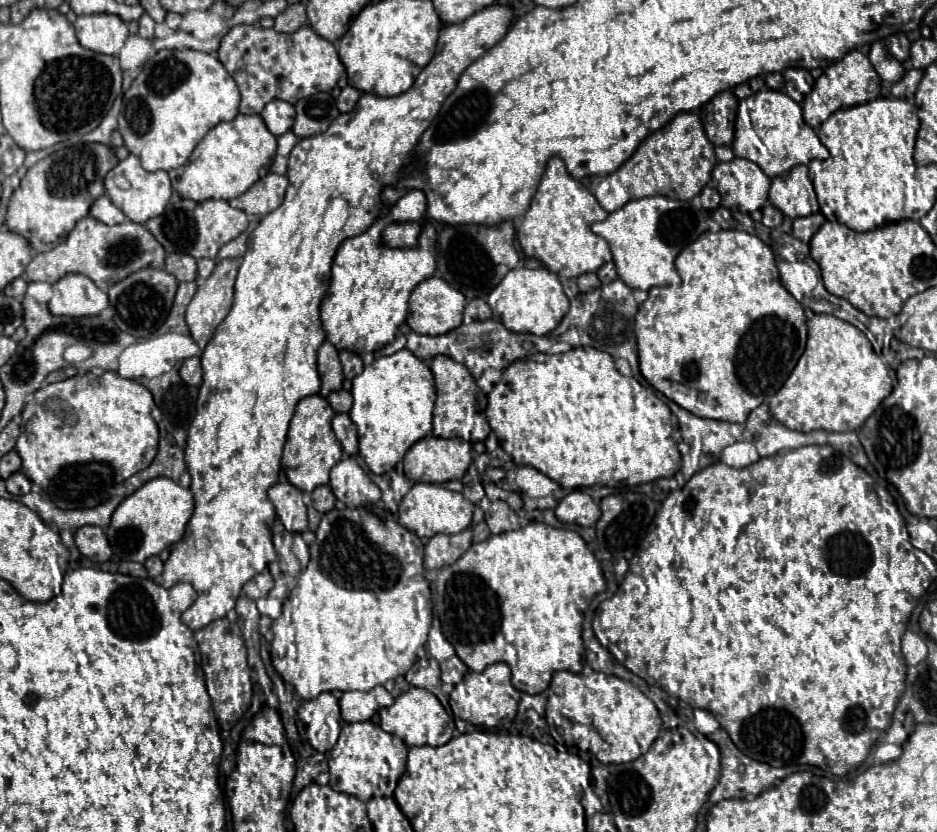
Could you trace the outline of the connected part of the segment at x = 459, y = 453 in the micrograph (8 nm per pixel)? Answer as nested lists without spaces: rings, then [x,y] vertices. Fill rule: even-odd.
[[[426,436],[418,440],[404,456],[404,474],[412,482],[432,482],[432,484],[444,484],[448,480],[462,480],[468,466],[472,464],[472,444],[464,442],[460,438],[436,438]]]

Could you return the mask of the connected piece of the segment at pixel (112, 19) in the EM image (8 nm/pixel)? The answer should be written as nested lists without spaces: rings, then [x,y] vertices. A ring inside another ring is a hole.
[[[114,14],[78,16],[74,26],[78,42],[84,48],[100,54],[118,56],[128,38],[128,26]]]

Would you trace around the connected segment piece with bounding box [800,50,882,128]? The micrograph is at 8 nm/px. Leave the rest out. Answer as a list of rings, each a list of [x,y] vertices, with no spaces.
[[[858,50],[848,52],[840,62],[834,62],[824,70],[824,74],[816,80],[812,92],[802,100],[800,106],[802,106],[802,114],[804,114],[806,124],[812,126],[812,128],[820,128],[820,124],[832,112],[840,110],[840,108],[850,108],[850,106],[856,106],[856,104],[864,104],[864,102],[870,102],[870,100],[878,98],[880,82],[882,80],[876,74],[876,70],[872,68],[866,54],[862,54]]]

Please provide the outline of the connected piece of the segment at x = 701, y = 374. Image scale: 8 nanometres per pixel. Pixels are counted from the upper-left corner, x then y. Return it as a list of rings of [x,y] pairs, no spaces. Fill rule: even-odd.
[[[720,230],[720,232],[704,232],[700,238],[696,238],[690,246],[687,246],[676,258],[676,270],[682,278],[682,284],[673,286],[654,287],[648,292],[648,300],[640,304],[640,310],[636,314],[634,334],[638,338],[638,358],[640,358],[640,372],[642,376],[660,390],[666,398],[674,400],[678,406],[686,408],[688,412],[700,416],[700,418],[714,418],[714,420],[726,420],[726,422],[746,422],[748,414],[758,408],[766,396],[774,396],[790,372],[794,370],[798,358],[804,352],[808,331],[806,328],[806,316],[802,304],[782,286],[776,256],[770,246],[766,246],[760,238],[740,232],[740,230]]]

